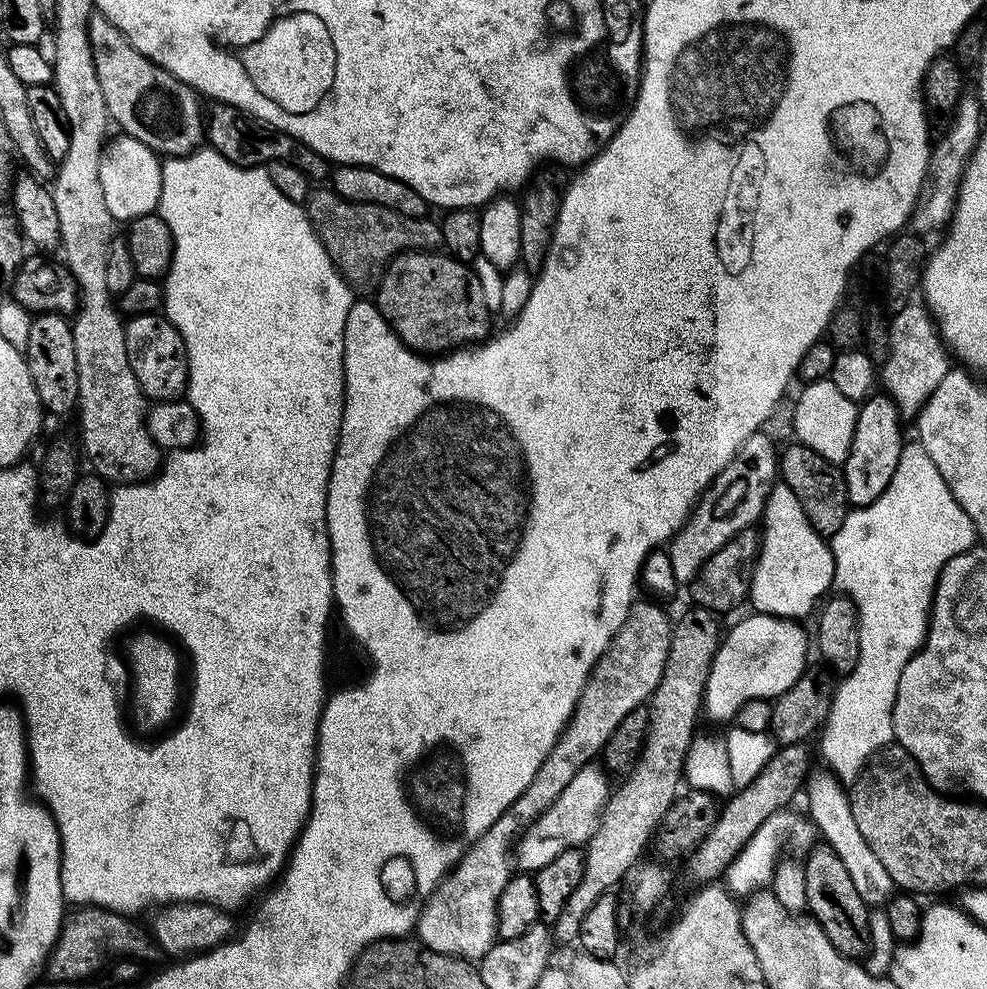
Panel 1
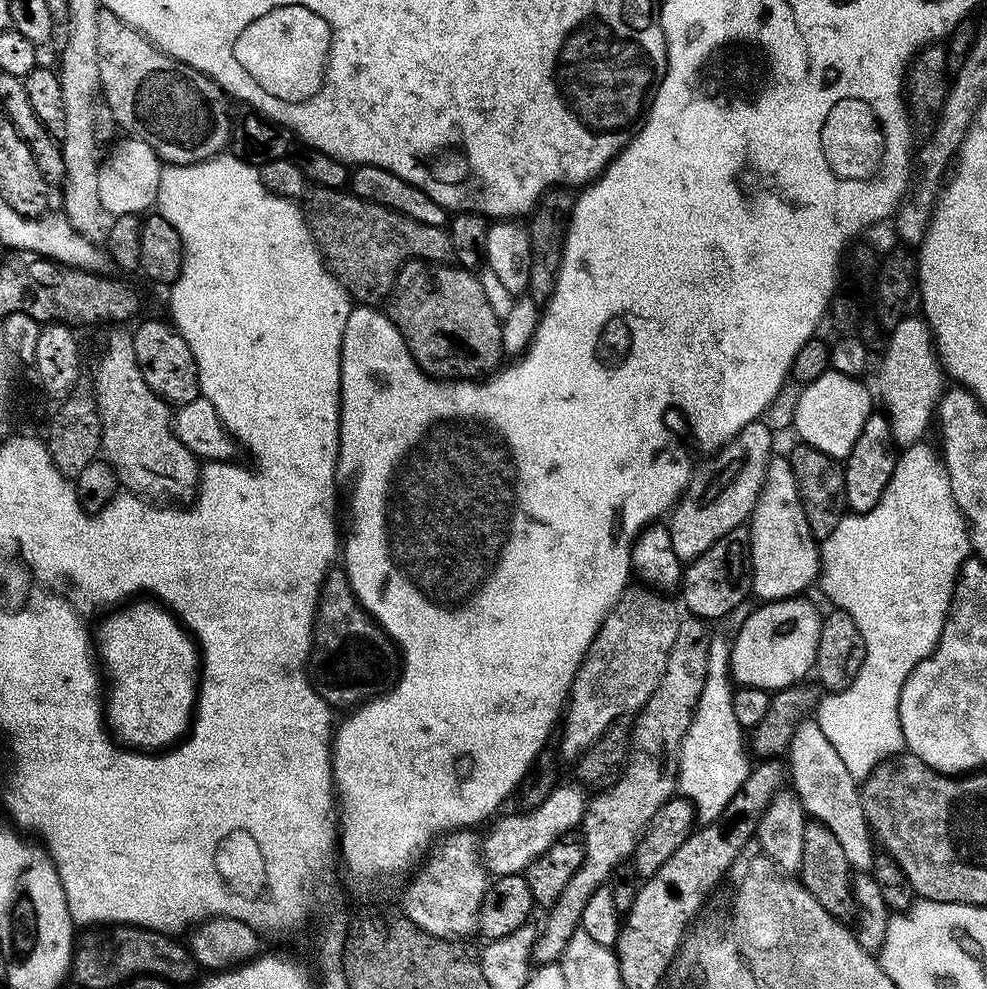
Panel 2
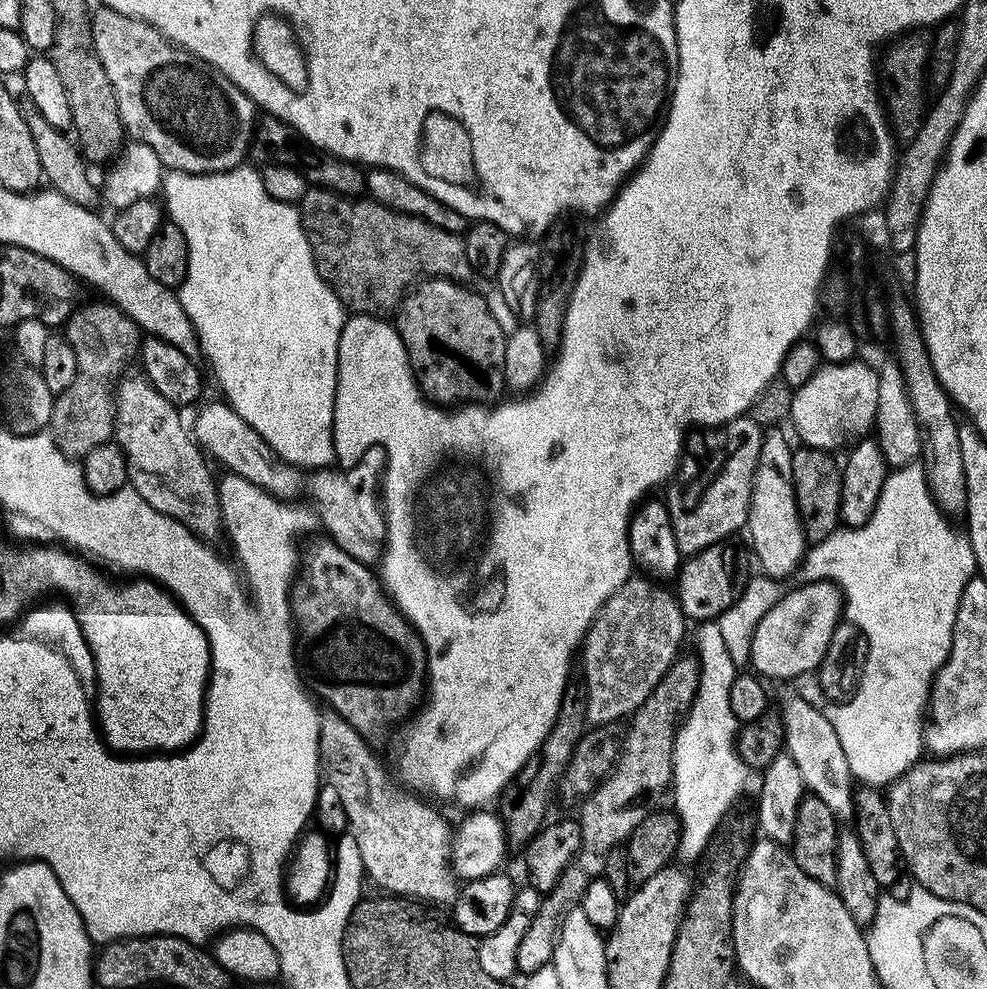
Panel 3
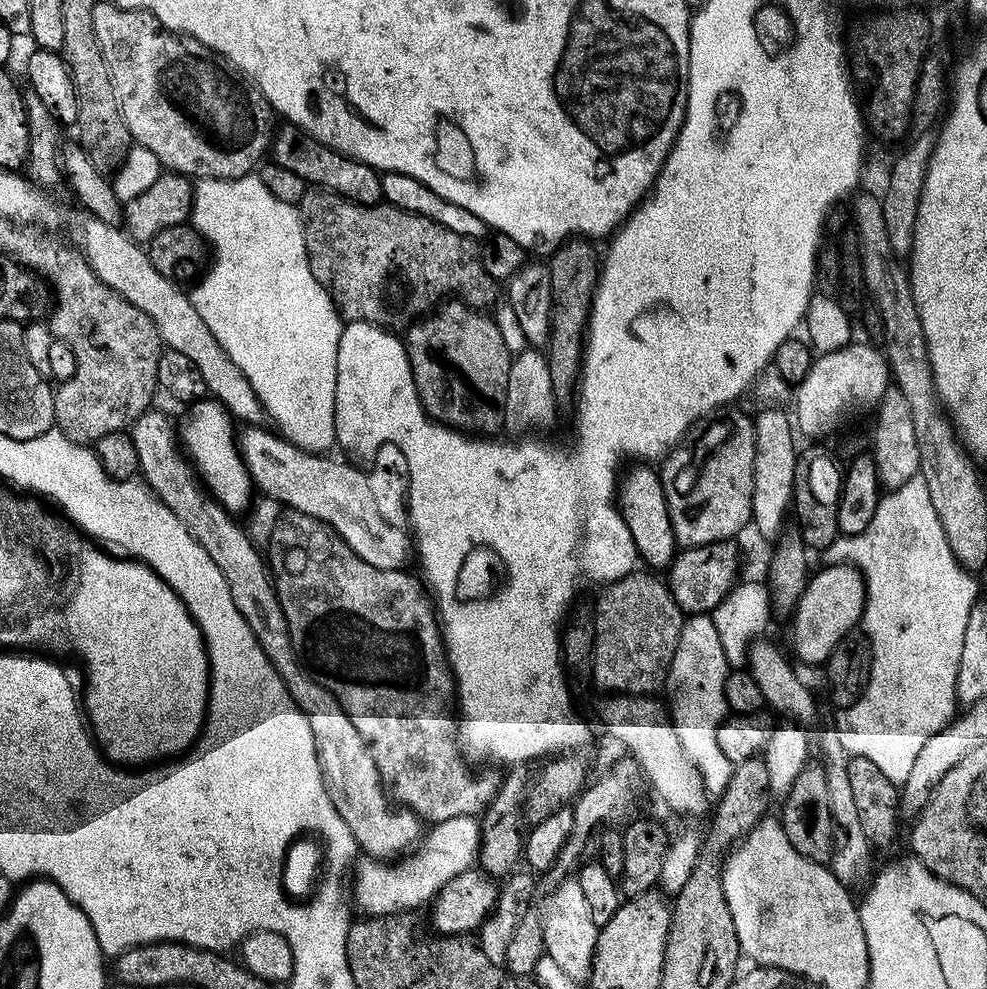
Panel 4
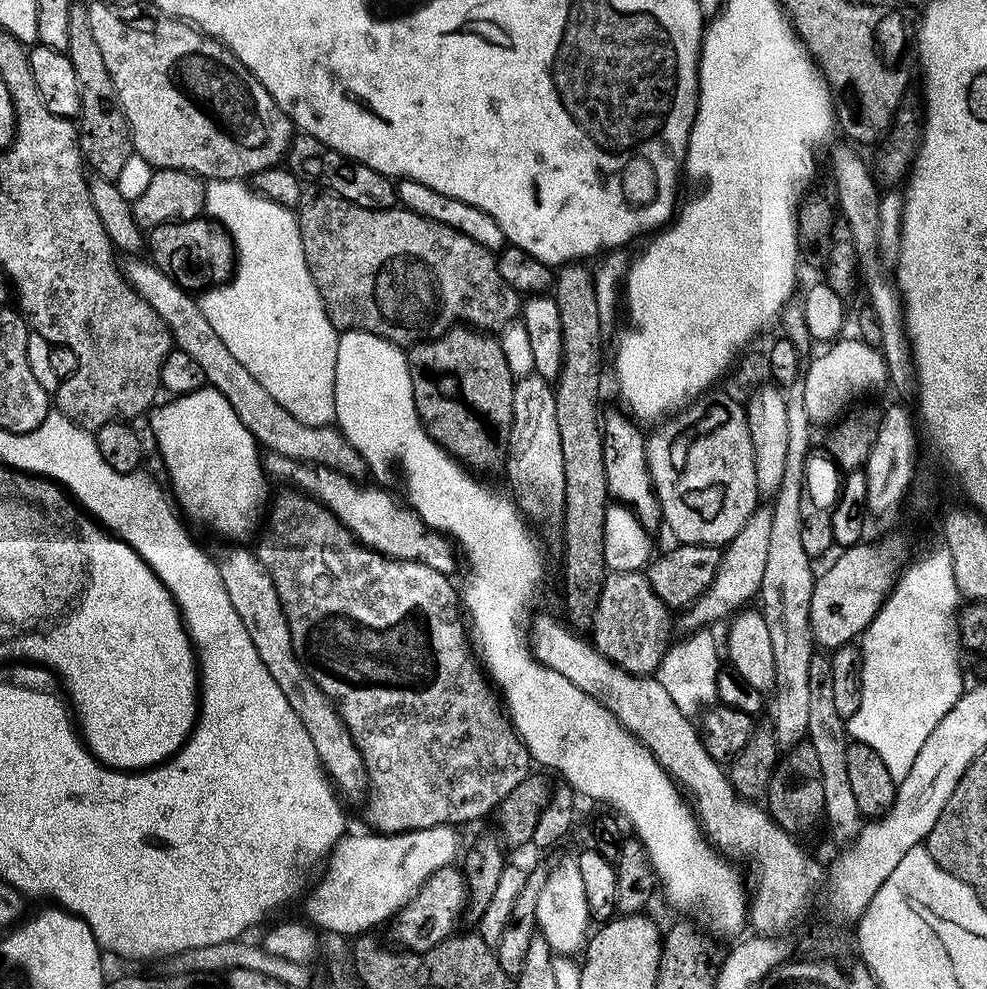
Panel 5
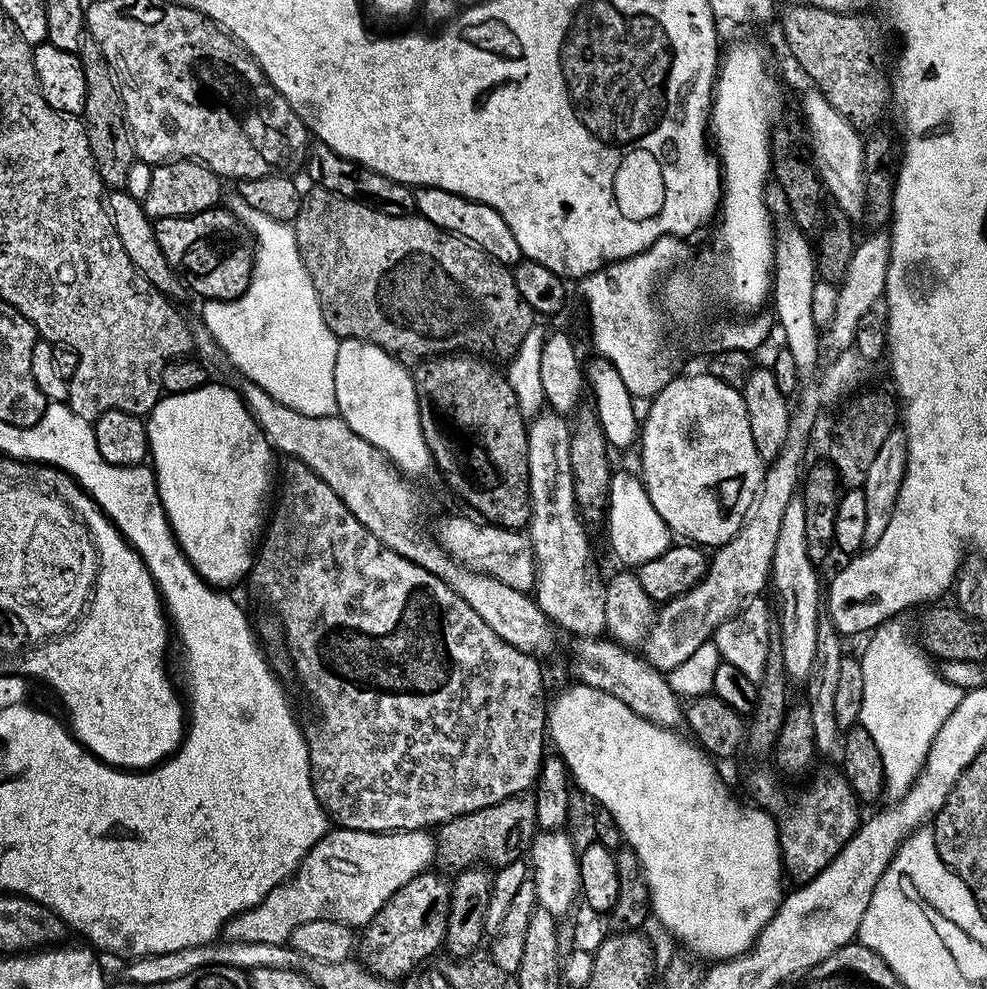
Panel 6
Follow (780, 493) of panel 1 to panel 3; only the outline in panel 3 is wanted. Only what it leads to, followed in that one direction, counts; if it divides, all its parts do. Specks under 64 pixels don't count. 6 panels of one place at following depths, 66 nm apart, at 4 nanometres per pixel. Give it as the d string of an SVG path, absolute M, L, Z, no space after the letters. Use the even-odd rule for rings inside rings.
M780 430L765 431L750 494L750 510L746 525L746 533L748 532L749 538L752 539L750 552L755 563L756 560L760 563L759 571L776 581L783 581L784 576L790 575L791 572L793 575L799 569L806 551L792 473L793 451L793 445L788 445L787 438Z

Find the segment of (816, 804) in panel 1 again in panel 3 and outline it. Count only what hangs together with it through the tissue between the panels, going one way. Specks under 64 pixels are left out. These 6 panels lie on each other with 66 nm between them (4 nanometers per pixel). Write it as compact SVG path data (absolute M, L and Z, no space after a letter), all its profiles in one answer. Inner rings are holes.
M784 696L778 705L780 720L784 723L784 748L797 763L802 774L805 789L811 795L822 798L834 815L838 818L853 815L854 777L846 762L846 754L842 750L842 742L838 742L838 734L834 734L834 726L828 721L823 711L812 708L812 704L804 696Z

